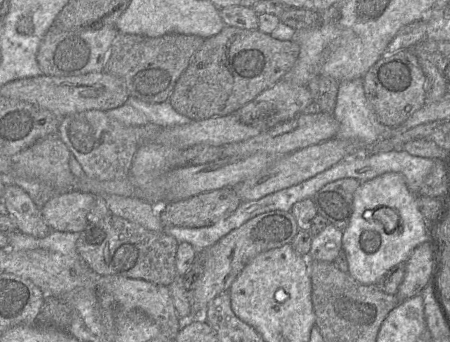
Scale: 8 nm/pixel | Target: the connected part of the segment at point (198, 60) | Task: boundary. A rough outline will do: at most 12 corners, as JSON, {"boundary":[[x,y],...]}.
{"boundary":[[224,26],[168,101],[192,121],[233,114],[285,78],[294,40]]}

